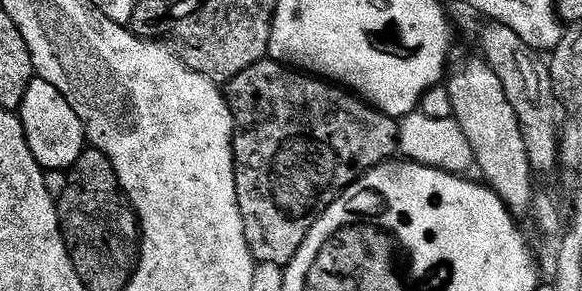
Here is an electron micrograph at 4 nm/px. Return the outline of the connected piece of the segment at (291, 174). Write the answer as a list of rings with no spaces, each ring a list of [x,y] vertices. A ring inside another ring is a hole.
[[[264,59],[258,64],[247,66],[234,80],[227,84],[227,107],[233,115],[233,165],[235,166],[235,194],[239,202],[239,214],[245,227],[247,246],[251,250],[254,261],[257,264],[263,262],[275,262],[282,266],[288,266],[293,261],[295,254],[299,254],[299,246],[307,238],[311,226],[324,212],[334,204],[337,197],[344,194],[355,181],[361,179],[365,173],[373,168],[378,168],[398,155],[397,129],[398,121],[391,116],[384,116],[373,105],[365,103],[354,93],[332,83],[326,82],[312,74],[306,74],[300,70],[294,70],[286,65],[279,64],[275,60]]]

